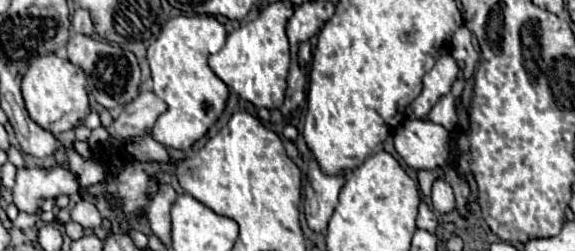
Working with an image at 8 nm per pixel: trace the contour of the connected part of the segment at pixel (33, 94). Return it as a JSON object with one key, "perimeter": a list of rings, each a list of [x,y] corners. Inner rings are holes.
{"perimeter":[[[54,53],[46,55],[46,57],[38,57],[30,63],[30,67],[22,79],[22,97],[26,101],[26,109],[28,109],[30,117],[40,127],[44,127],[46,131],[50,131],[54,135],[74,129],[90,113],[84,71],[78,65],[70,63],[68,59],[56,57]]]}

